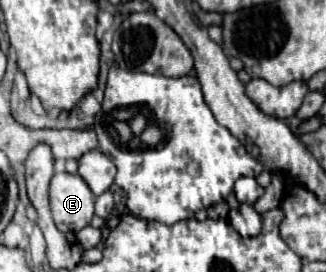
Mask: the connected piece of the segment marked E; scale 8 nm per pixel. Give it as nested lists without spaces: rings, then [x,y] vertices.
[[[54,174],[50,180],[50,208],[58,230],[80,232],[94,216],[94,194],[78,174]]]

